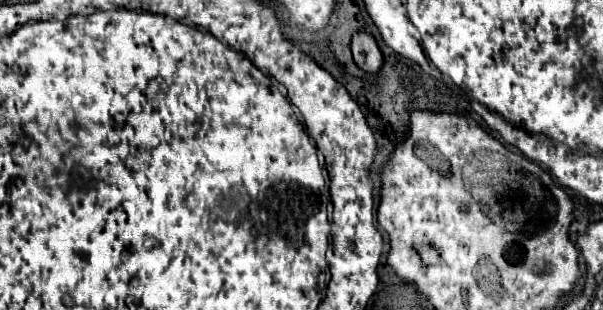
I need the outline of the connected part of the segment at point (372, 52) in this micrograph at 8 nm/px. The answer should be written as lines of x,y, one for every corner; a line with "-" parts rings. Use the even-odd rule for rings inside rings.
358,31
352,35
352,55
356,65
370,75
376,75
384,63
384,57
382,57
382,51
378,49
376,39
364,31

